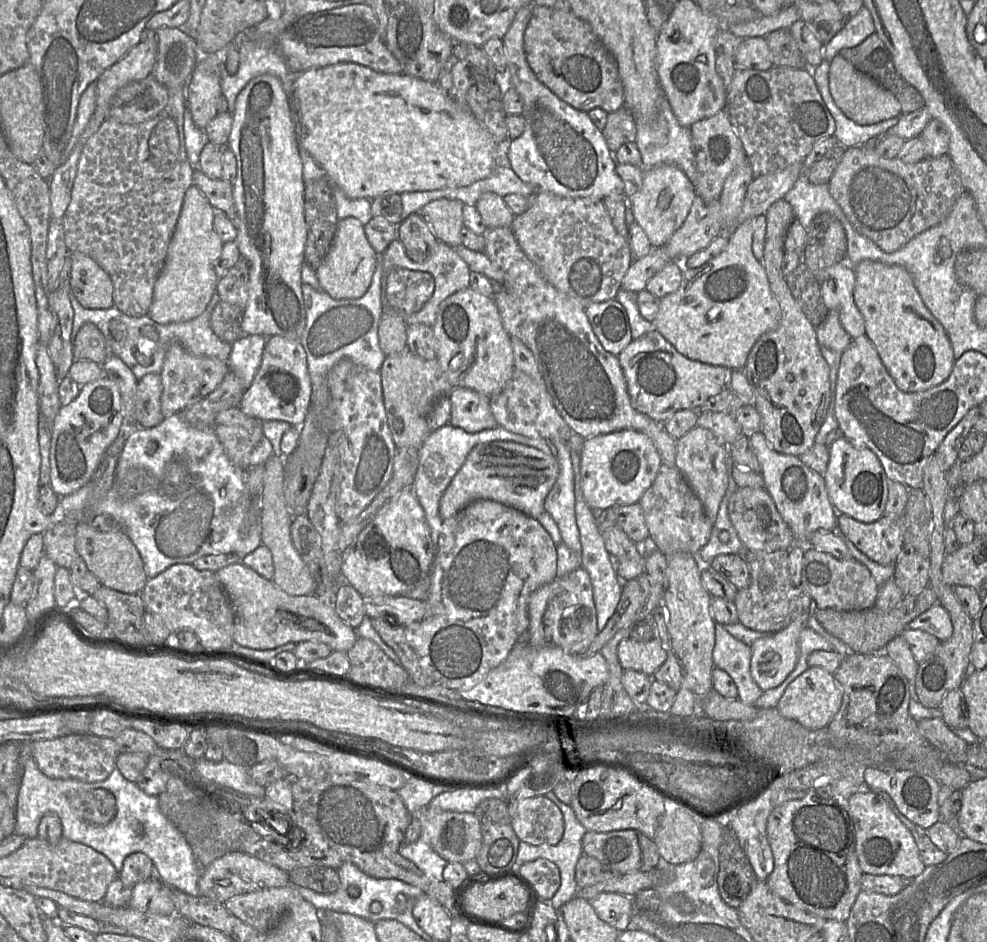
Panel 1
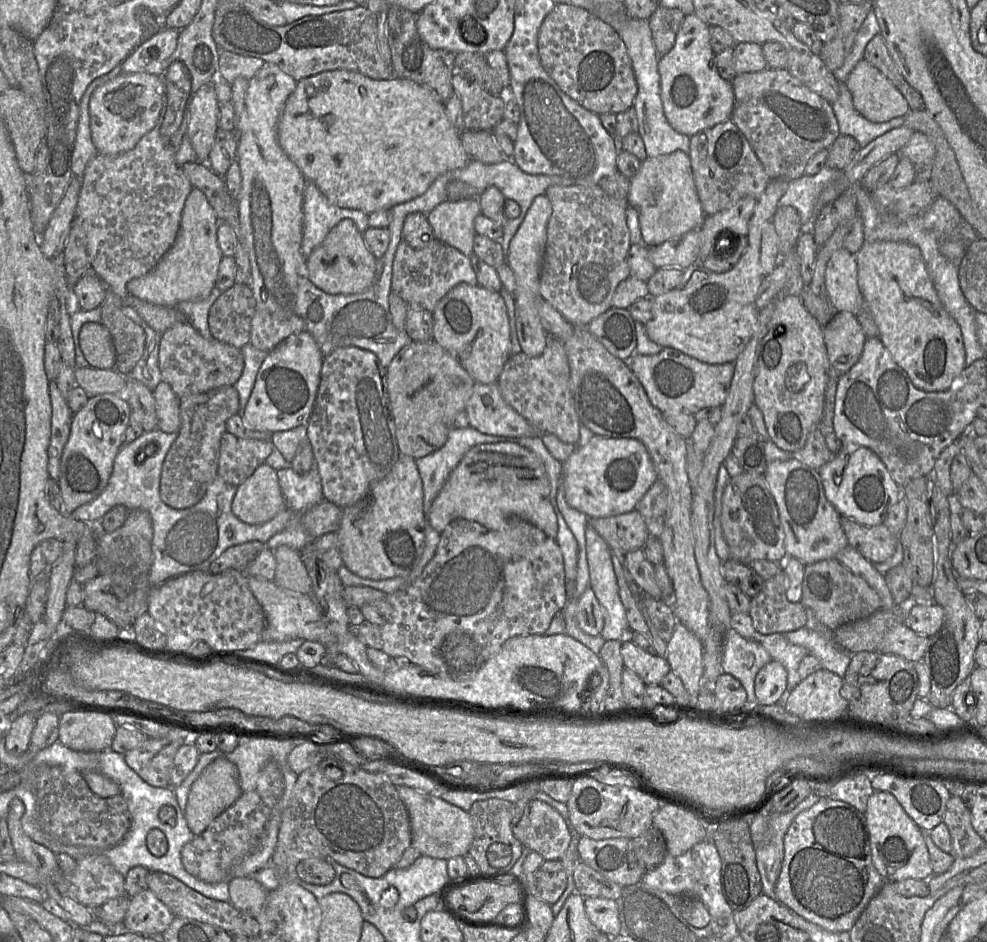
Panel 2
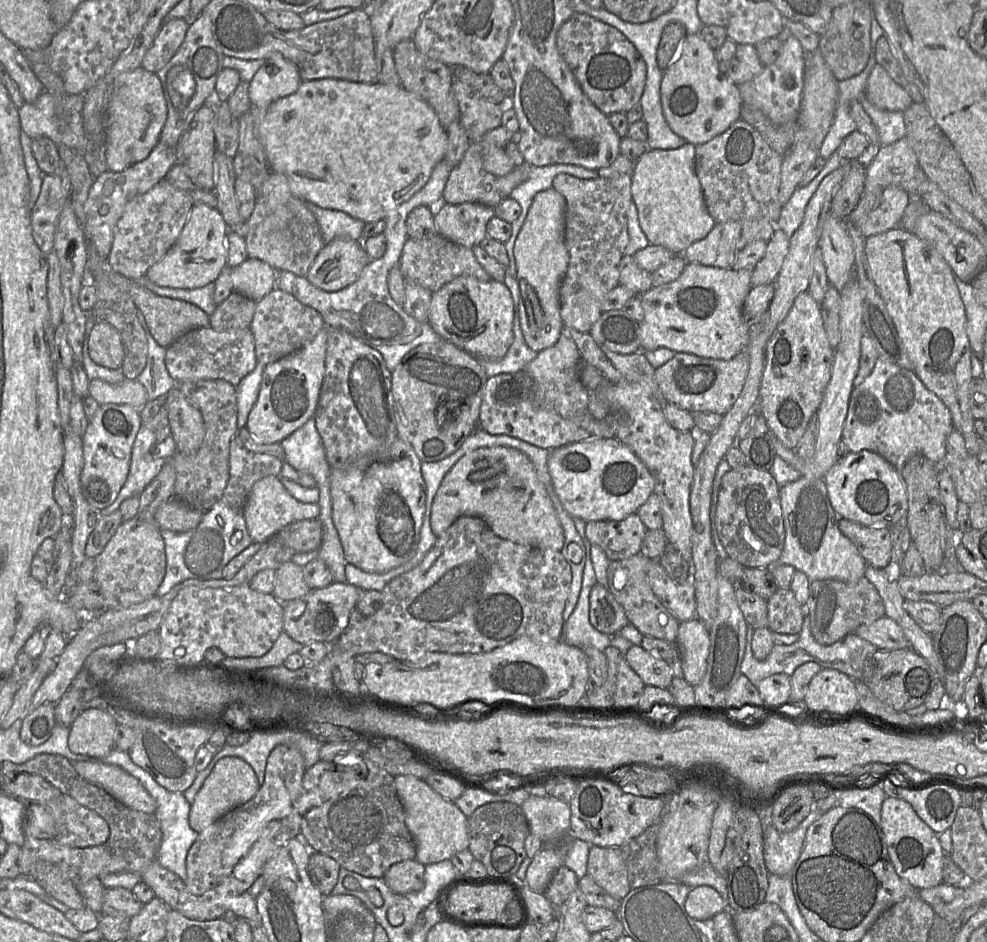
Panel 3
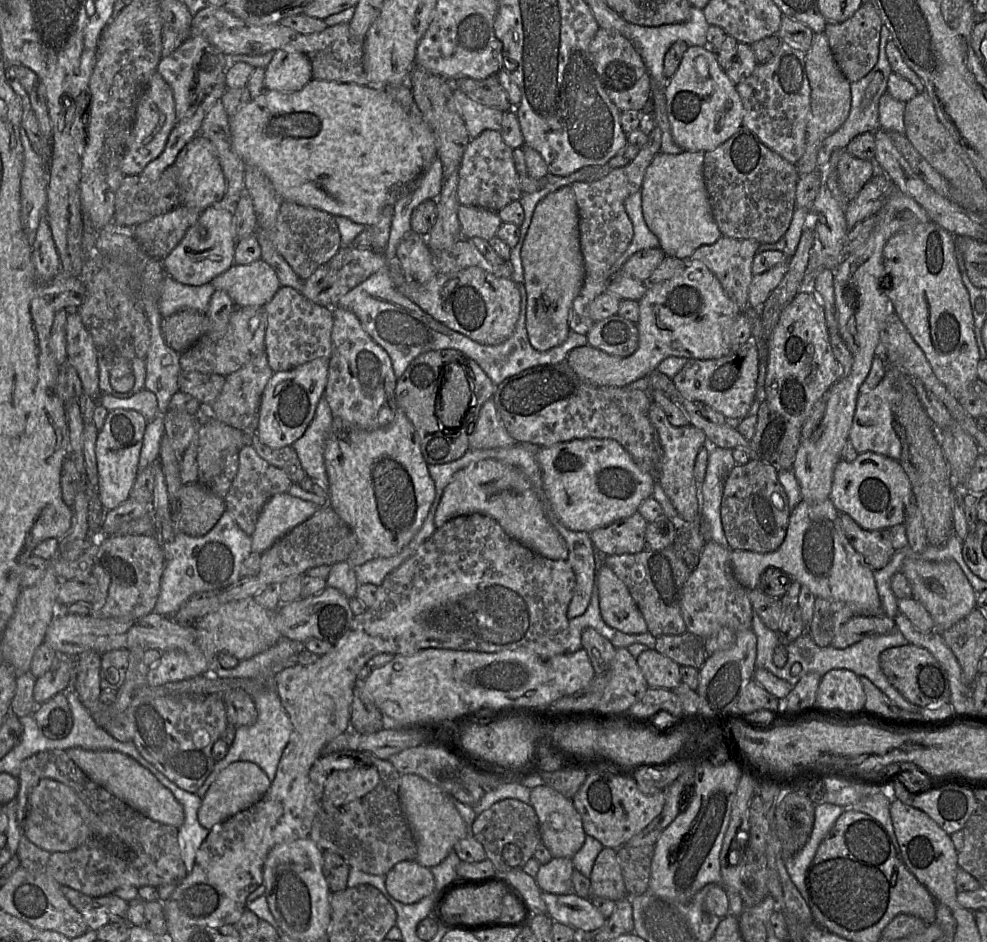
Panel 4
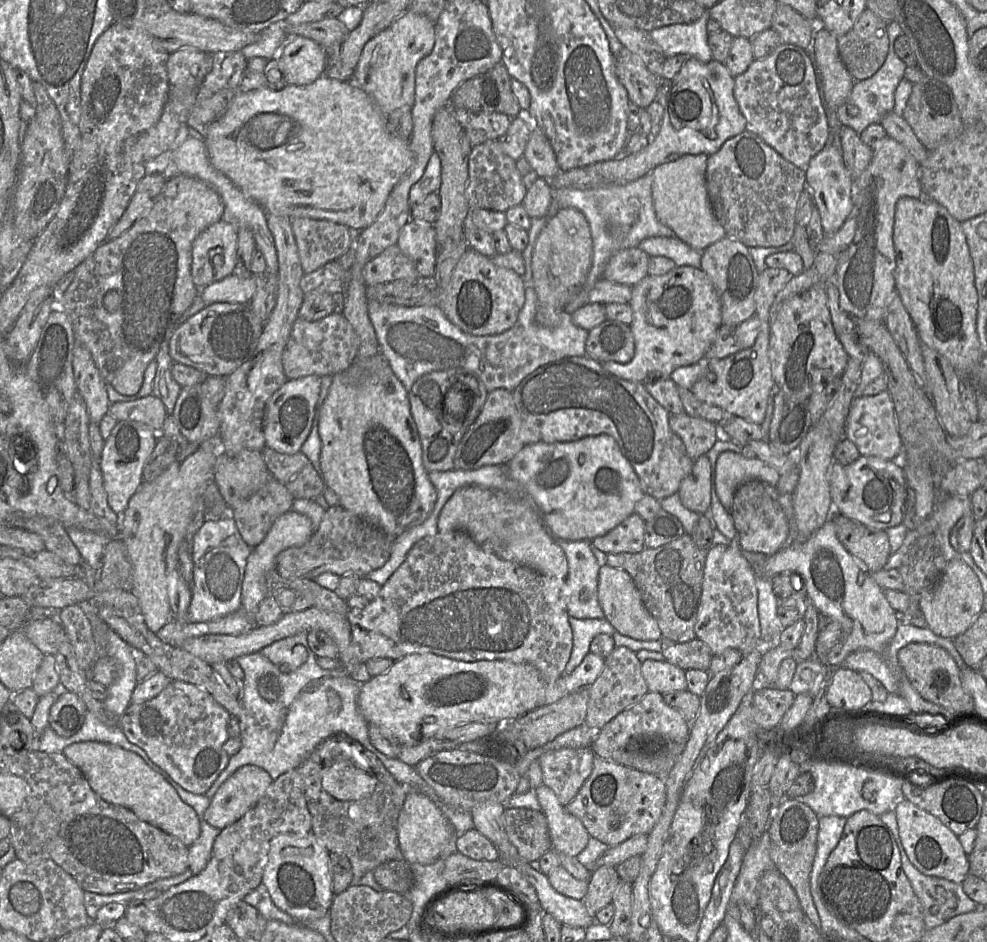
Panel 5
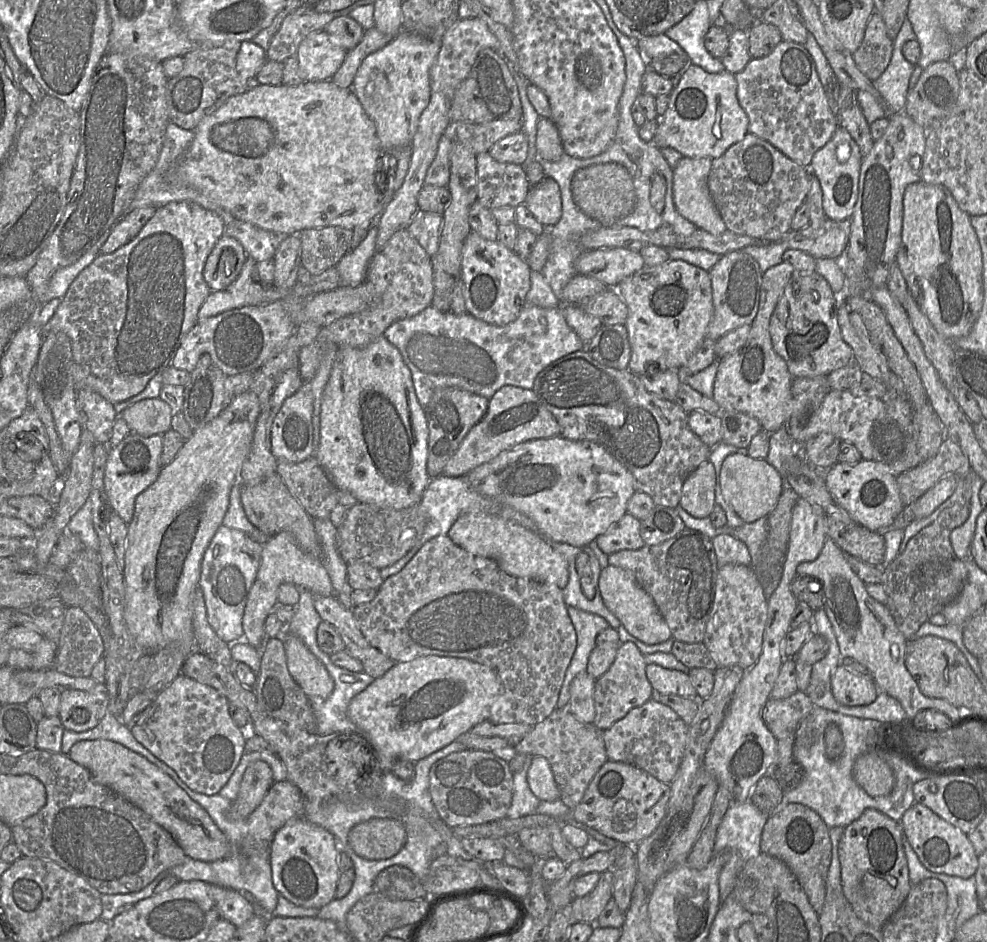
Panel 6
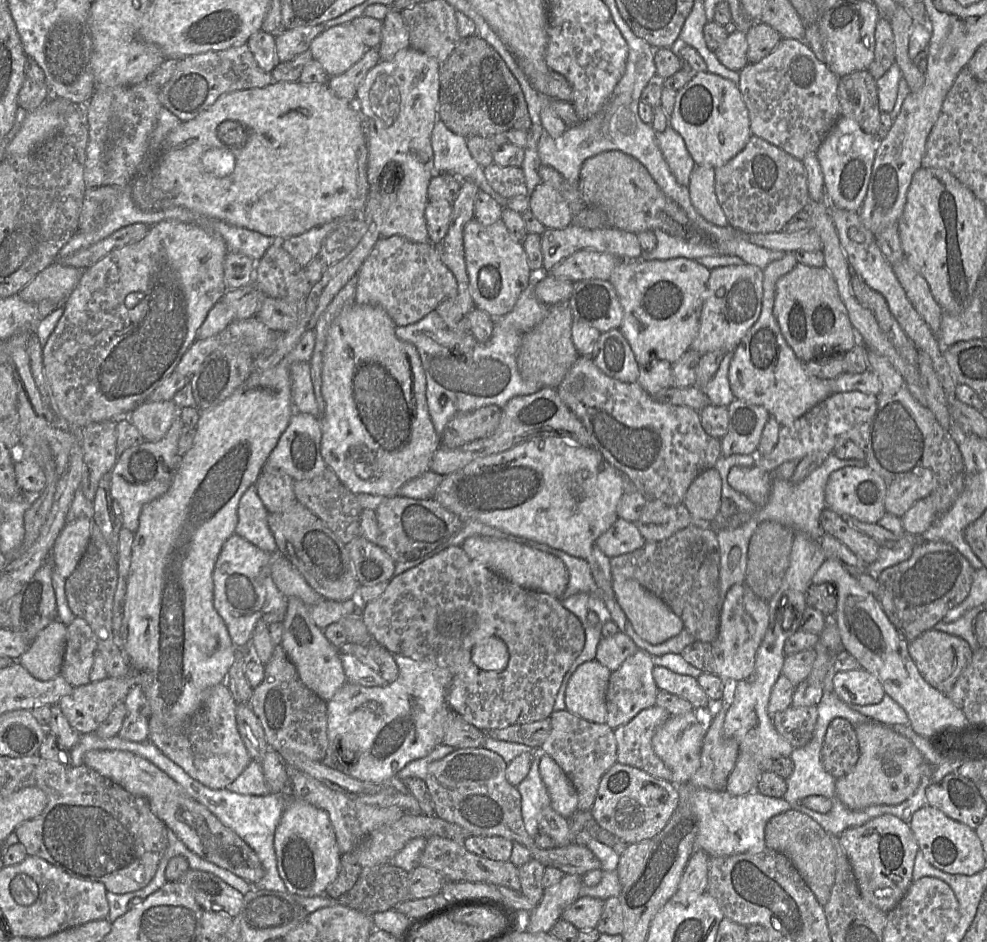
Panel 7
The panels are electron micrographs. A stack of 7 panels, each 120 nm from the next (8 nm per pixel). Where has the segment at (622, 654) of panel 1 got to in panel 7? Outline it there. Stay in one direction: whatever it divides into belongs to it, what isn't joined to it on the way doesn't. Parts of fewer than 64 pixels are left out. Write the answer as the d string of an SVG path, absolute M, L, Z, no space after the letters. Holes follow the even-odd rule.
M655 666L652 675L658 690L684 698L702 715L711 706L710 699L694 677L674 673L662 666Z

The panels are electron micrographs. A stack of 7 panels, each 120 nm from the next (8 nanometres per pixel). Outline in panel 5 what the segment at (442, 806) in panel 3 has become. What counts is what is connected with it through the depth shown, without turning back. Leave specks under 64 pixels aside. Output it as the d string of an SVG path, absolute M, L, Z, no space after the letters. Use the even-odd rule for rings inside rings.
M411 790L407 793L397 819L397 832L403 860L408 864L428 865L435 862L453 833L447 818L426 795Z

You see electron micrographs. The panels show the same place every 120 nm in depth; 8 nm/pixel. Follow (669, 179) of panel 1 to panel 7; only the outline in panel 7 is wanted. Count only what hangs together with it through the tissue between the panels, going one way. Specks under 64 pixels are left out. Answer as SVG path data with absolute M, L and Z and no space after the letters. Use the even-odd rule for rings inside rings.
M696 165L691 172L687 188L697 213L712 224L725 227L728 221L715 194L714 172L713 167Z

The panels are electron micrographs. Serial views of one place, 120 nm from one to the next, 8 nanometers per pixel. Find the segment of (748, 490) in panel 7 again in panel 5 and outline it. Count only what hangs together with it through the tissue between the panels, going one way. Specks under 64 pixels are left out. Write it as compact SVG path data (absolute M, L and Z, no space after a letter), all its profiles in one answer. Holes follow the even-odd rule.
M732 451L719 455L716 461L716 494L727 511L730 511L737 488L749 480L761 480L776 487L780 475L775 468L757 458L748 459Z

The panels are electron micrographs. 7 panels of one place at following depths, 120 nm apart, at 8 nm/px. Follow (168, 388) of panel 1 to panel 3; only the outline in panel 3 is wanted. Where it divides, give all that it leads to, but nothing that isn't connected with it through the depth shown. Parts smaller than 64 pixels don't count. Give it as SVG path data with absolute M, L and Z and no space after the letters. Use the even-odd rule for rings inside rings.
M212 327L192 329L166 348L165 366L177 384L188 380L226 380L235 387L258 363L250 328L217 331Z

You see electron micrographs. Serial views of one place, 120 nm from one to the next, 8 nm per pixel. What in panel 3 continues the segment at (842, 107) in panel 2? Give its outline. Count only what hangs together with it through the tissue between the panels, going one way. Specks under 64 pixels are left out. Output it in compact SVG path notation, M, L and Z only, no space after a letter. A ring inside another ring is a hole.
M865 98L861 99L860 103L877 129L879 146L892 144L906 136L903 112L880 110L874 107Z

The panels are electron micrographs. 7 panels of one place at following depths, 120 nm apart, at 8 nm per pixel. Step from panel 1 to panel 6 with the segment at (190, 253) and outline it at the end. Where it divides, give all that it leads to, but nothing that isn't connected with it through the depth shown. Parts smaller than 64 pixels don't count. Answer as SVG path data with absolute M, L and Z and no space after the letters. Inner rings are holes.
M224 234L209 254L203 277L212 291L228 289L240 274L248 255L242 244Z

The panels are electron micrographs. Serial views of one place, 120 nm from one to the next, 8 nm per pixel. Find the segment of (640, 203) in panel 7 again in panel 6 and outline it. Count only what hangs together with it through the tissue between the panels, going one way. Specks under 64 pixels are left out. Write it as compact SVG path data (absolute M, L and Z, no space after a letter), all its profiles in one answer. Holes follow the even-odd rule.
M604 164L579 169L572 180L570 175L559 176L567 193L573 195L576 205L590 218L603 226L615 224L618 220L629 216L636 208L636 193L632 177L628 170L619 164Z

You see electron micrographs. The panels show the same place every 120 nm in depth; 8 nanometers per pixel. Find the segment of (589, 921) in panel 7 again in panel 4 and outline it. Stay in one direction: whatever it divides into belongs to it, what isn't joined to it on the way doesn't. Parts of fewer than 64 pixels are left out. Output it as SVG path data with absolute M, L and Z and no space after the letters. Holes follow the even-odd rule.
M606 848L598 854L590 874L590 897L602 897L614 902L628 896L617 849Z

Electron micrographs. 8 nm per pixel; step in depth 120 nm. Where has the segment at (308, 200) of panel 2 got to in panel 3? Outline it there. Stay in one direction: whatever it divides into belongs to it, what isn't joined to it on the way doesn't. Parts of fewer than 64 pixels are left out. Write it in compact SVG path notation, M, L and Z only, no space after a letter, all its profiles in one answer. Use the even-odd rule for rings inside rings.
M314 204L307 205L317 220L325 244L337 237L362 241L362 232L365 226L363 221L342 211L325 209Z

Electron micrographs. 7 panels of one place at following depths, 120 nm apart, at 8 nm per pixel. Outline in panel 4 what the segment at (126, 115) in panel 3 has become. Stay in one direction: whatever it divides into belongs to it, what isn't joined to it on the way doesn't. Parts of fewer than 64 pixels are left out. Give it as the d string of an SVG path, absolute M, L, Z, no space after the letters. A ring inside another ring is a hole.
M156 71L143 89L136 104L134 123L126 152L121 161L121 170L124 176L140 174L148 163L162 153L177 122L172 89Z

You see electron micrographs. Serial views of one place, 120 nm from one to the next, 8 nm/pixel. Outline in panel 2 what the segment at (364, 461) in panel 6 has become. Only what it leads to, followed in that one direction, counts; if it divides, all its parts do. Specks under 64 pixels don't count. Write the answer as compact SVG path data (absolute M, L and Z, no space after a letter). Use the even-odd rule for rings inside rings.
M400 454L389 473L374 483L363 498L342 509L336 532L343 565L357 576L379 581L408 575L422 556L425 540L423 488L415 459Z

